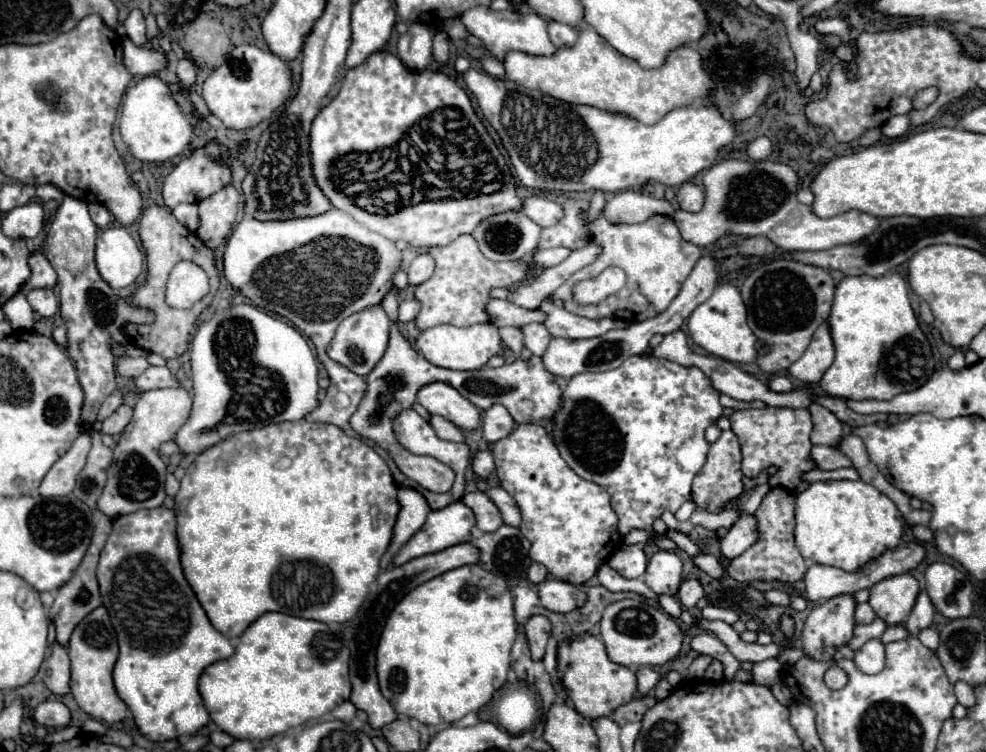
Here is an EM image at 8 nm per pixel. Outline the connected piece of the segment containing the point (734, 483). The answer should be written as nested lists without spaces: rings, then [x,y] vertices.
[[[722,431],[718,441],[710,445],[708,461],[692,481],[692,501],[696,503],[698,509],[706,509],[710,503],[714,503],[714,513],[720,513],[730,501],[742,495],[744,485],[742,485],[740,461],[742,461],[742,453],[740,453],[738,437],[732,431]]]

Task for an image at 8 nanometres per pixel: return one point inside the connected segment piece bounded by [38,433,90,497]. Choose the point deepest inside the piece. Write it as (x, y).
(60, 480)

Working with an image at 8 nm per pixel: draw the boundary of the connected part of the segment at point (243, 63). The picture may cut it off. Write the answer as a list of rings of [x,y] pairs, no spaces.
[[[254,45],[234,47],[226,61],[216,67],[202,87],[202,97],[212,115],[216,115],[228,129],[248,129],[266,121],[276,107],[280,107],[290,93],[292,79],[286,61],[270,51],[262,51]]]

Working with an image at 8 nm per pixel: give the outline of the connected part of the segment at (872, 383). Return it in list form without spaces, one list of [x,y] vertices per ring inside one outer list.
[[[890,273],[884,277],[868,277],[868,275],[844,277],[836,285],[828,325],[836,347],[836,357],[834,363],[826,369],[824,377],[820,379],[820,387],[830,397],[856,399],[856,401],[864,401],[864,399],[888,401],[898,393],[906,393],[922,387],[934,373],[934,357],[930,343],[922,333],[916,315],[910,307],[906,281],[898,273]]]

